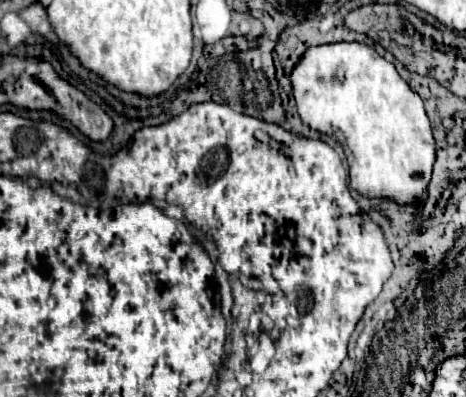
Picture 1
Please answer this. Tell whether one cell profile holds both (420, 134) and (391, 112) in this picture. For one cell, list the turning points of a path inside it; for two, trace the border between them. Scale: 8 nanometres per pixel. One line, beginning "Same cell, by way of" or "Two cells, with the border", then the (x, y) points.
Same cell, by way of (406, 127)

